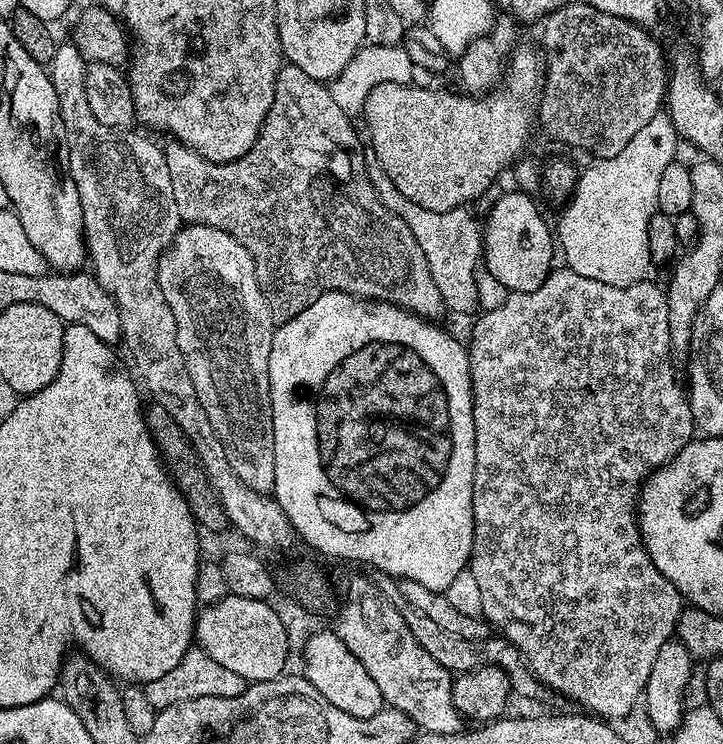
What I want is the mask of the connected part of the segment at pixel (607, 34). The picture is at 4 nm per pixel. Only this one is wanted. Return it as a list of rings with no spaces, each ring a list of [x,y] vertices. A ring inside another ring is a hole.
[[[569,2],[543,17],[544,86],[538,105],[538,120],[552,136],[572,148],[589,152],[589,157],[610,158],[623,150],[634,134],[661,110],[666,100],[666,56],[660,53],[653,33],[637,24],[621,22],[614,14],[594,10],[582,2]]]

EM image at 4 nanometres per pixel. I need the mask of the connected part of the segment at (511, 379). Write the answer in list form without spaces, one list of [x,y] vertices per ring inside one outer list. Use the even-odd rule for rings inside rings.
[[[567,266],[557,267],[538,286],[538,290],[533,292],[509,292],[506,302],[494,310],[484,312],[475,317],[476,325],[472,328],[472,341],[467,341],[468,357],[470,358],[470,374],[472,375],[472,409],[474,410],[474,498],[472,499],[472,509],[474,510],[474,542],[472,543],[472,558],[470,561],[470,571],[474,574],[474,579],[478,581],[478,587],[482,594],[482,616],[485,621],[504,639],[510,641],[522,654],[524,663],[542,683],[549,689],[557,688],[568,700],[573,700],[576,704],[581,704],[585,713],[591,714],[605,722],[617,722],[623,716],[628,716],[632,712],[632,707],[641,703],[644,695],[644,684],[650,678],[650,670],[654,670],[654,658],[658,658],[658,650],[667,640],[673,639],[676,623],[680,621],[682,611],[682,597],[680,591],[654,566],[650,554],[640,537],[640,522],[638,519],[638,497],[640,487],[645,480],[662,467],[666,462],[678,454],[694,438],[697,431],[696,420],[692,417],[692,407],[688,404],[688,393],[685,385],[680,384],[676,377],[674,357],[672,355],[672,343],[670,342],[670,322],[668,321],[668,297],[665,289],[656,285],[652,280],[640,281],[636,285],[612,286],[605,282],[598,282],[593,278],[584,278],[576,274],[574,270]]]

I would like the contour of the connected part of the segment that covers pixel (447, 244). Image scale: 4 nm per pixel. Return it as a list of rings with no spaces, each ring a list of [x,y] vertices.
[[[369,155],[367,162],[370,182],[382,202],[394,214],[401,216],[410,226],[410,234],[418,238],[418,246],[422,246],[422,254],[426,254],[430,274],[438,286],[445,309],[449,313],[452,311],[460,316],[471,317],[480,308],[476,269],[481,267],[484,251],[481,221],[476,221],[477,217],[467,207],[435,212],[418,206],[418,202],[410,202],[410,198],[406,198],[406,194],[402,194],[402,190],[398,190],[398,186],[390,182],[390,174],[382,170],[382,162],[378,162],[376,156]]]

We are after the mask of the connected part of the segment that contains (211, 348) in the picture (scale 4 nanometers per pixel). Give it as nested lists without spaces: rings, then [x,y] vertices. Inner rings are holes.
[[[189,224],[181,227],[180,233],[160,255],[156,277],[166,304],[176,319],[178,346],[194,382],[198,402],[202,410],[206,410],[206,418],[210,418],[210,426],[214,426],[214,434],[218,434],[234,474],[238,474],[250,490],[271,493],[274,486],[274,414],[270,402],[270,346],[274,321],[258,282],[250,250],[246,250],[238,238],[226,234],[226,230]]]

